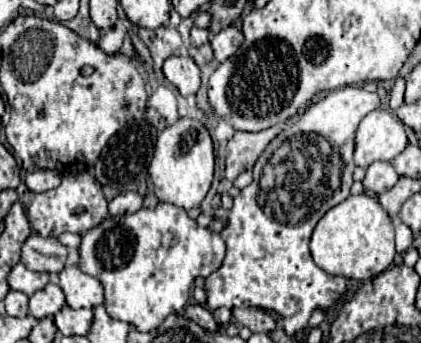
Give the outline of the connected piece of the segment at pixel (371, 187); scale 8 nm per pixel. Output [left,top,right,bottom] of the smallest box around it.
[362,162,398,196]

